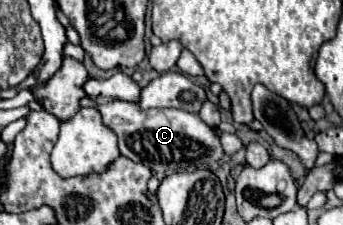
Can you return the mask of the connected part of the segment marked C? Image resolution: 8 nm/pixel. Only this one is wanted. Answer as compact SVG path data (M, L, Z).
M82 99L82 107L96 107L104 123L118 137L120 155L132 159L134 163L144 163L154 173L180 173L180 171L196 171L202 167L210 167L224 157L224 149L218 137L218 129L204 123L198 113L180 111L180 109L150 109L142 113L136 103L130 101L114 101L106 105L96 105L94 99Z

